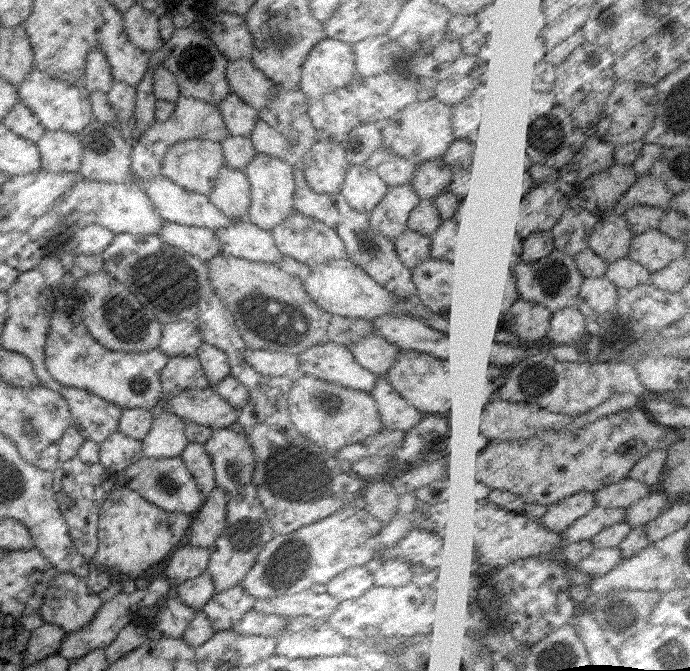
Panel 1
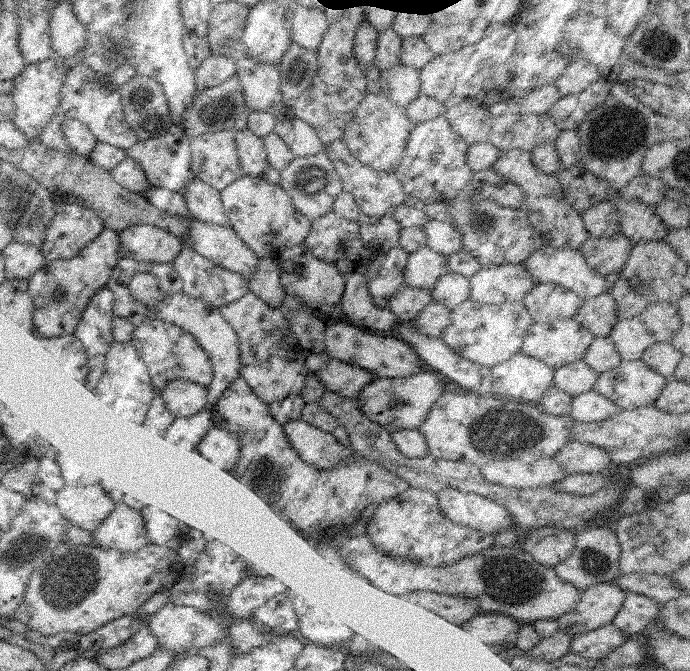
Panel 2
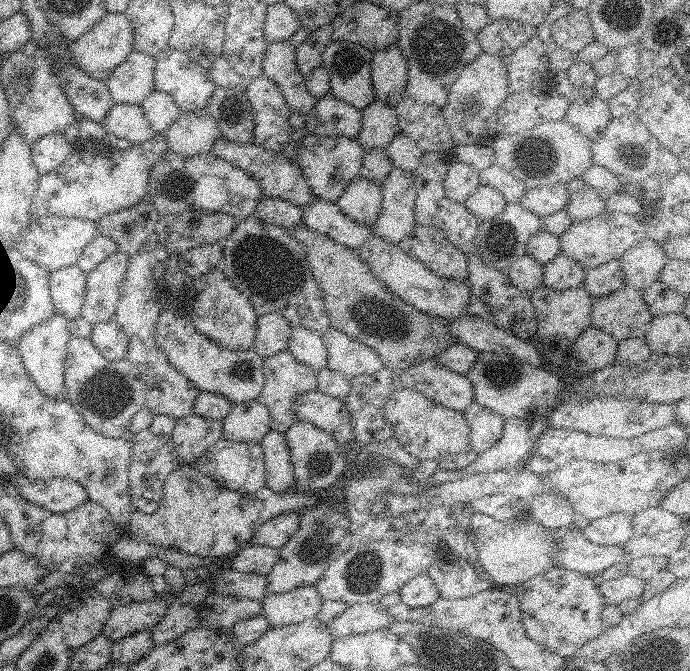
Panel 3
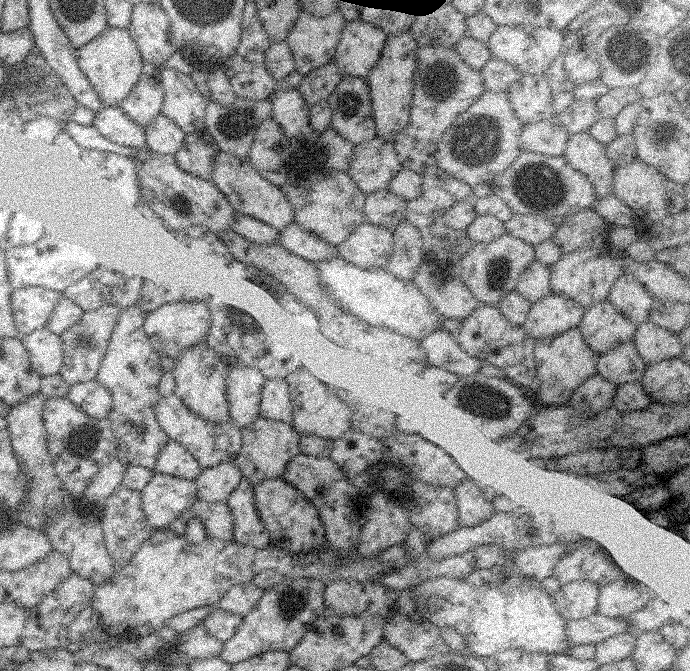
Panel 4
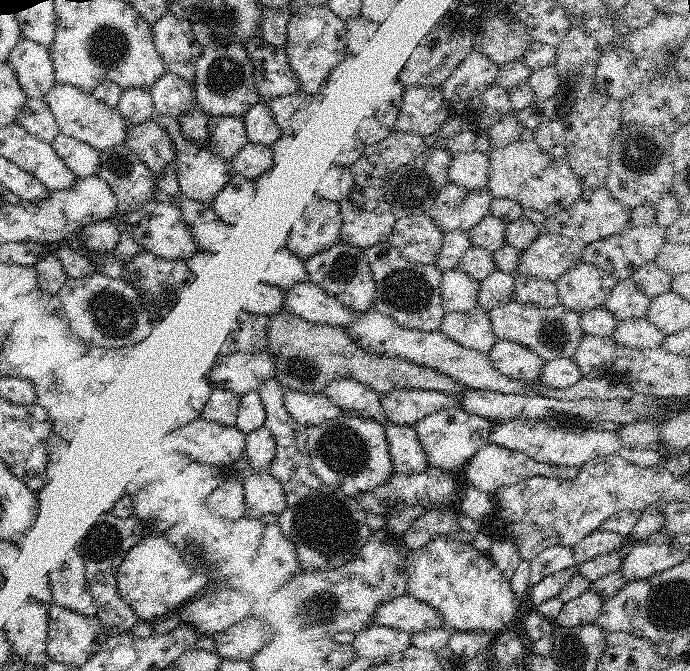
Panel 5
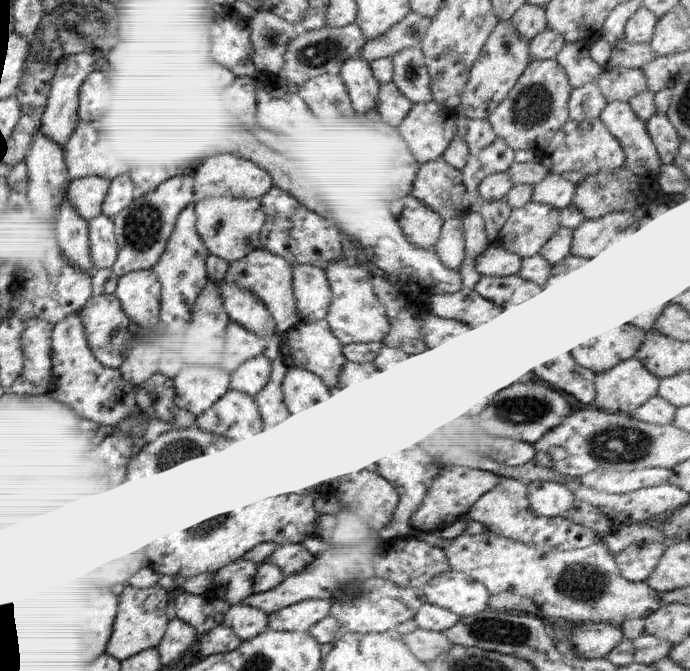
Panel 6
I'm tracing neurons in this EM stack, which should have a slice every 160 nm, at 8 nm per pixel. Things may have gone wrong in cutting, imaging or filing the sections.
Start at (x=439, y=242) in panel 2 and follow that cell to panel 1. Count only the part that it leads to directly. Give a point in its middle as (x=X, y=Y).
(x=429, y=180)

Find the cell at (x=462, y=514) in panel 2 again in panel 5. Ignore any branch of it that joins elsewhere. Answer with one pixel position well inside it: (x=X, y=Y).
(x=407, y=457)

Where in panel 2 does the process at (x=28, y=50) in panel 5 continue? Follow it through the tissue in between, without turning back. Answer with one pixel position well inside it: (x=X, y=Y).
(x=66, y=34)

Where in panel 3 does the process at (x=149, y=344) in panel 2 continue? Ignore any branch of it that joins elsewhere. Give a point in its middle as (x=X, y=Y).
(x=271, y=336)

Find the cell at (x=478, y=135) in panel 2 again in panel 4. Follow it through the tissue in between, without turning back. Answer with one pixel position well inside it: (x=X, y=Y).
(x=529, y=96)

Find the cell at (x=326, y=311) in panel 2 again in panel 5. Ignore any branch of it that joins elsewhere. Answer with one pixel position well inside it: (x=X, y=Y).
(x=235, y=204)

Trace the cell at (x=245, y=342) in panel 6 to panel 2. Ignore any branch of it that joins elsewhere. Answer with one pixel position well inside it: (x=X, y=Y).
(x=157, y=419)

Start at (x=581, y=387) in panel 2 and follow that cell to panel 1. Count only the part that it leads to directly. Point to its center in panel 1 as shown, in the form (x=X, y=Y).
(x=553, y=282)

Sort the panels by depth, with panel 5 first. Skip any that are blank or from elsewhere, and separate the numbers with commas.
5, 1, 3, 4, 6, 2

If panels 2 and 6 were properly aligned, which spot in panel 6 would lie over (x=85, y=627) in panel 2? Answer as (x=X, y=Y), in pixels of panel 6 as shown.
(x=210, y=565)

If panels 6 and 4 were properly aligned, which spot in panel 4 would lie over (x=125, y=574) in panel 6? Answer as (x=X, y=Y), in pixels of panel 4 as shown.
(x=65, y=640)

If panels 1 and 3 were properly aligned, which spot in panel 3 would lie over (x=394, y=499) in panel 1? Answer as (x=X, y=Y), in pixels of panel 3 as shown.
(x=468, y=509)

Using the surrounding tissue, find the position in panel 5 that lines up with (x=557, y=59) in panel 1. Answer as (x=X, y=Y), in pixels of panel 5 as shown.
(x=562, y=114)

